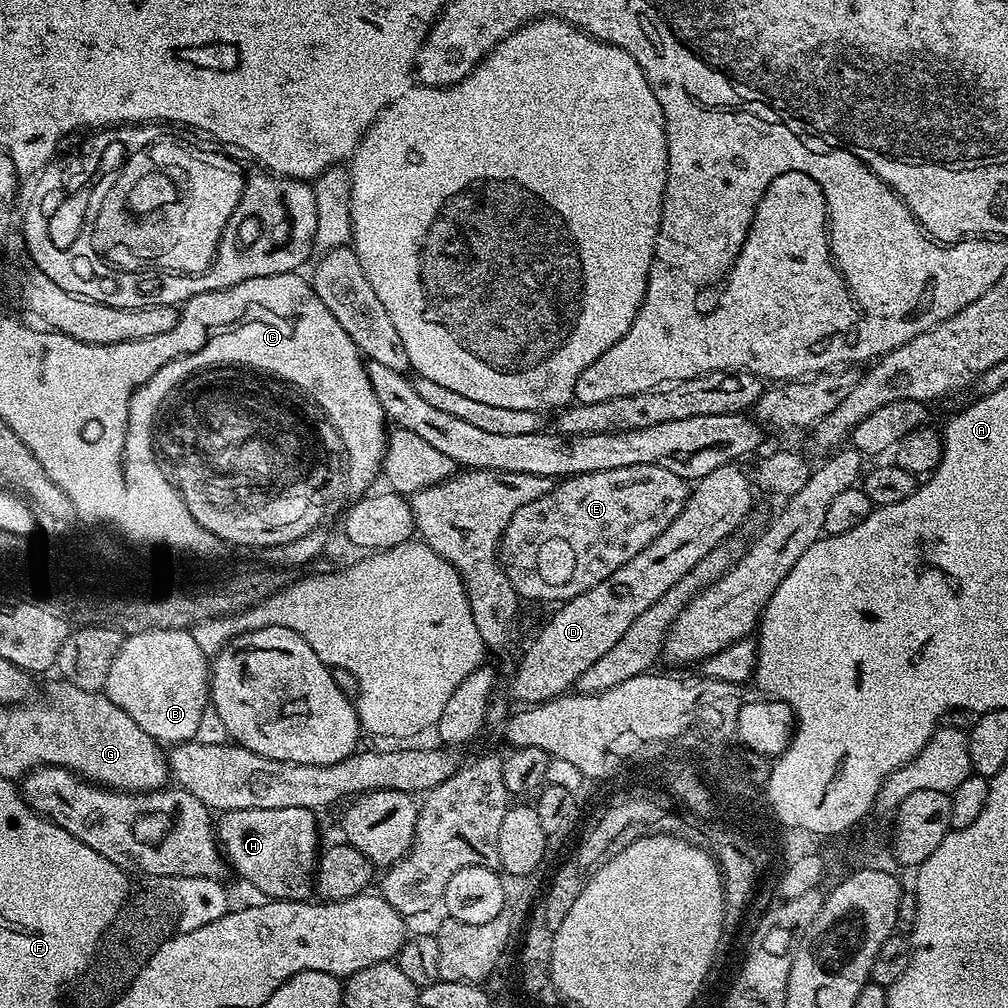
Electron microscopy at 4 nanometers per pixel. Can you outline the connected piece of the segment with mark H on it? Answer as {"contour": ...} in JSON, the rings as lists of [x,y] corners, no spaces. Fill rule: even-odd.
{"contour":[[[286,806],[282,810],[251,808],[226,812],[218,820],[218,843],[231,871],[233,868],[246,883],[265,892],[265,897],[302,900],[313,887],[321,847],[316,816],[313,809],[298,806]]]}

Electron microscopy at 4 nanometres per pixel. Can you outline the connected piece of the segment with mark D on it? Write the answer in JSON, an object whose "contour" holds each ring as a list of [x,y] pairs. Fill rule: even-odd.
{"contour":[[[739,463],[718,466],[718,470],[710,470],[710,474],[695,481],[681,513],[662,534],[658,534],[658,538],[654,538],[654,542],[650,542],[650,546],[646,546],[646,550],[634,554],[626,566],[618,566],[618,570],[614,570],[610,578],[598,582],[598,586],[590,586],[590,590],[557,607],[560,609],[549,618],[548,625],[529,644],[527,641],[519,657],[520,669],[512,680],[513,701],[521,700],[521,705],[531,706],[565,695],[578,677],[586,674],[586,670],[590,670],[590,666],[634,626],[638,614],[646,614],[678,578],[690,574],[710,550],[735,533],[732,531],[747,518],[752,508],[754,491],[753,481],[740,467]]]}

